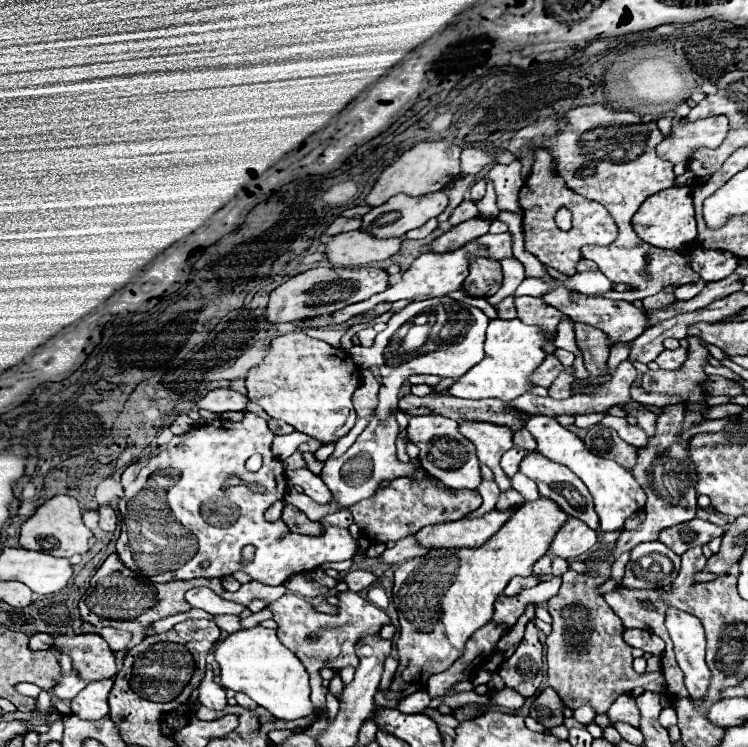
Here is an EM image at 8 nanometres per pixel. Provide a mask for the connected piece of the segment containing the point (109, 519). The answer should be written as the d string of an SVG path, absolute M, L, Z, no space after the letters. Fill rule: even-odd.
M101 505L101 507L99 507L99 525L101 525L103 531L113 533L115 527L117 527L117 513L115 513L111 507Z

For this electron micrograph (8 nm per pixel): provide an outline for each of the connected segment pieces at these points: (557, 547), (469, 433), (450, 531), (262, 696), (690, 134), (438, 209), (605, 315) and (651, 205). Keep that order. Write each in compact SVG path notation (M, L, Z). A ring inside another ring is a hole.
M571 519L565 521L565 525L561 525L561 529L555 533L553 541L549 543L547 555L559 559L579 559L597 545L597 539L597 531L589 529L577 519Z
M459 423L459 431L477 447L477 457L483 465L491 467L493 475L499 475L501 465L499 459L505 451L515 447L513 433L505 427L497 427L491 423Z
M493 509L481 517L463 517L453 523L439 523L419 529L415 537L425 547L477 547L483 545L505 521L511 517L511 511Z
M261 625L237 631L225 641L215 643L215 661L221 667L221 681L235 693L249 695L259 707L267 709L281 721L293 721L313 715L313 703L309 699L309 677L301 661L279 641L273 629Z
M724 115L706 118L683 125L681 121L673 121L673 133L669 139L663 139L659 155L667 159L671 165L689 161L695 149L702 147L714 149L725 139L729 131L729 121Z
M443 191L423 197L395 195L363 217L363 229L369 229L375 237L401 237L429 219L437 219L447 209L447 203Z
M567 289L551 291L543 299L547 303L555 305L567 317L571 317L575 323L583 323L587 327L601 329L611 343L629 343L629 341L637 339L639 335L643 335L649 327L653 327L653 323L649 323L649 315L647 315L645 309L637 309L635 305L625 303L625 301L599 299L595 295L581 295L581 293L573 293L573 291L567 291ZM573 299L577 299L577 301L573 301Z
M669 187L649 197L633 217L633 231L637 237L657 249L687 249L697 237L693 217L693 187Z

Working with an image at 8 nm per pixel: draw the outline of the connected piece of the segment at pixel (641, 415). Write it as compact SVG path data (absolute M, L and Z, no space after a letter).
M629 409L629 417L635 417L637 421L641 421L641 425L639 425L639 427L641 427L649 437L653 437L653 433L655 433L655 415L653 415L653 413Z

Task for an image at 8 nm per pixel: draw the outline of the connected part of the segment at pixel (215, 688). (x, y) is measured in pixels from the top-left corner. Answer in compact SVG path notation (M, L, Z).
M207 667L207 673L197 689L199 693L199 703L213 709L213 711L221 711L225 705L227 705L227 697L225 697L225 689L219 687L215 681L213 681L213 671L211 667Z

